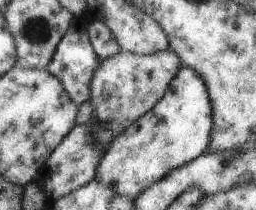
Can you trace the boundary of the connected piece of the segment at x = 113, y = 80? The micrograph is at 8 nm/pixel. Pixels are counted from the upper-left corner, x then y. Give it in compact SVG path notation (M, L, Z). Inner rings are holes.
M170 49L147 56L121 50L111 58L100 58L99 66L90 82L89 100L93 105L93 112L86 123L95 142L108 147L112 139L121 134L133 121L150 111L162 99L180 67L180 58Z

